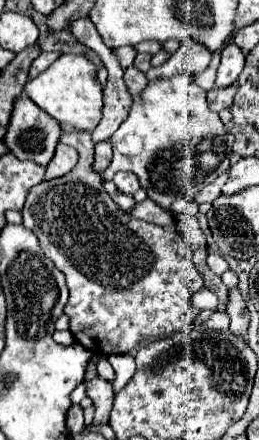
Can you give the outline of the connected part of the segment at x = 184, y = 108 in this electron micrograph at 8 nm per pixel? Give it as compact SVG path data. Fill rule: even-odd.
M187 73L165 79L165 81L147 83L143 93L133 97L129 117L121 123L121 127L111 137L113 159L111 159L111 165L105 171L101 171L103 181L111 181L117 171L131 171L139 177L141 187L147 189L147 195L163 209L169 209L175 199L195 197L205 185L213 183L219 175L223 175L229 169L233 137L227 133L227 129L223 133L223 123L219 115L207 109L205 95L207 91L201 89L195 83L195 79Z

